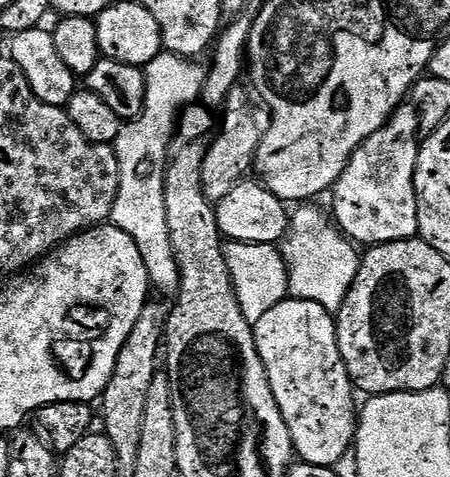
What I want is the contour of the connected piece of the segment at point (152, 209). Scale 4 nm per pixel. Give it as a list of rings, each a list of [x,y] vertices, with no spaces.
[[[163,53],[146,64],[146,103],[142,114],[129,120],[112,144],[118,158],[118,196],[110,219],[114,226],[124,229],[124,233],[136,241],[136,249],[140,249],[140,257],[144,257],[148,269],[151,288],[170,296],[178,290],[178,266],[164,217],[164,173],[180,123],[178,110],[197,104],[202,86],[206,84],[207,68],[198,63],[201,62]]]

